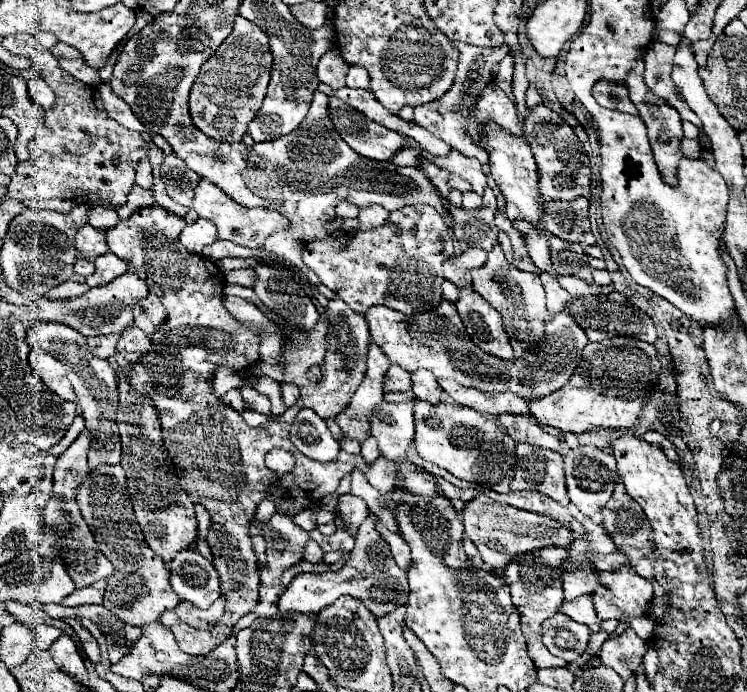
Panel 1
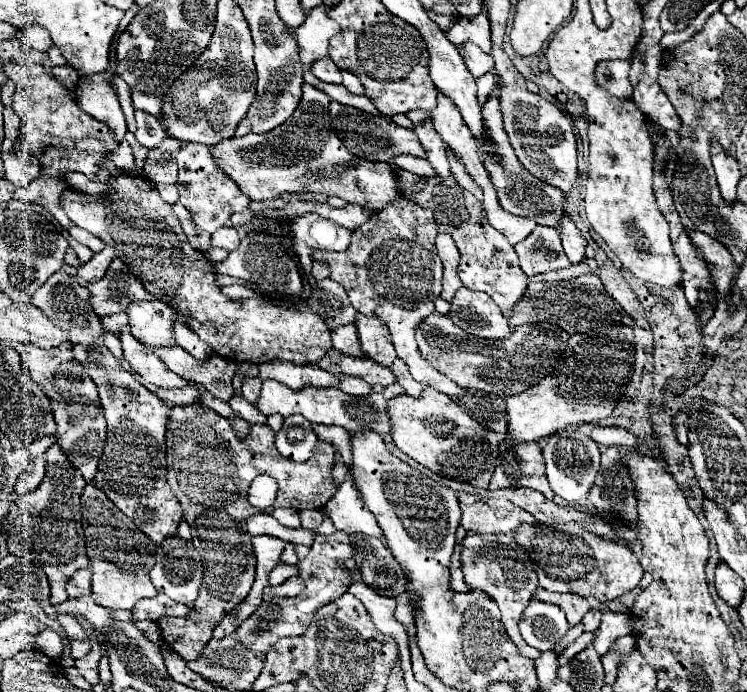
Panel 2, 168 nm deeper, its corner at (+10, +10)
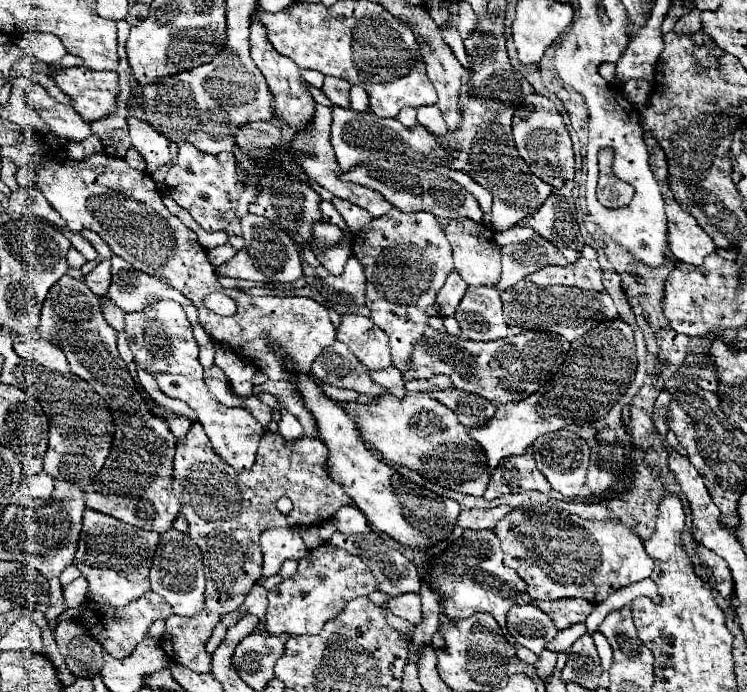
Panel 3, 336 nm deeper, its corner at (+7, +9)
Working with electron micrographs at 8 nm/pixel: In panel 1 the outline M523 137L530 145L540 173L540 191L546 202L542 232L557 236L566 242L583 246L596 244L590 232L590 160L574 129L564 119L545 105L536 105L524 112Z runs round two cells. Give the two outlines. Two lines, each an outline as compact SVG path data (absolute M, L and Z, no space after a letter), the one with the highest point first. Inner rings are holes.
M536 105L524 112L523 137L530 145L540 173L540 191L547 201L572 201L579 196L590 199L590 160L574 129L545 105Z
M579 196L572 201L547 201L542 221L542 232L557 236L566 242L583 246L596 244L594 234L590 232L588 198Z

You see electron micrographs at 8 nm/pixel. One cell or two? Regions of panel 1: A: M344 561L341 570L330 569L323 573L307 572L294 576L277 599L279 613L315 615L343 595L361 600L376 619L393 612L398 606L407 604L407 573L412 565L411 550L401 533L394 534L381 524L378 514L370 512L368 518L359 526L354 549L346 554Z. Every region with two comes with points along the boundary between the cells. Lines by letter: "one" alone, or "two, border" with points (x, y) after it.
A: two, border (380, 524), (377, 524), (375, 529), (387, 542), (395, 563), (407, 572)

